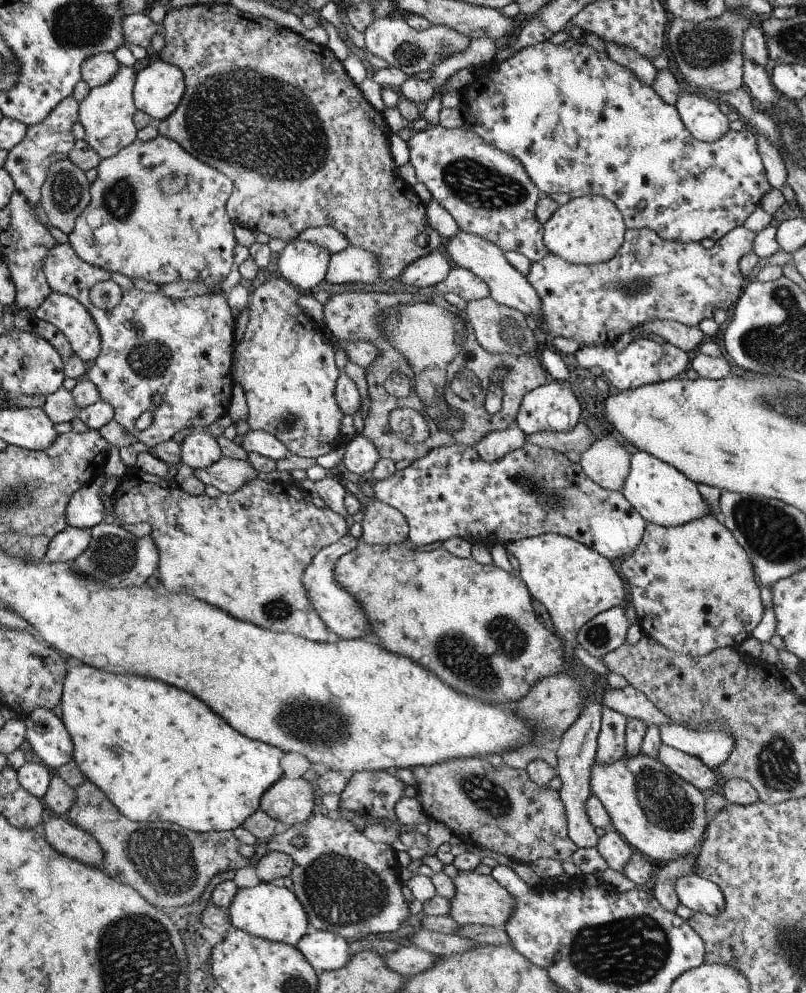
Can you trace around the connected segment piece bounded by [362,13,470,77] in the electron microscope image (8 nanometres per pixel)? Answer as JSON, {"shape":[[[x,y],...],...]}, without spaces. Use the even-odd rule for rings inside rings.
{"shape":[[[398,13],[373,20],[362,33],[367,52],[387,62],[389,67],[399,68],[408,77],[414,76],[418,71],[425,72],[433,68],[442,61],[441,58],[449,57],[455,52],[463,52],[469,46],[470,40],[447,26],[430,25],[427,30],[413,30],[405,22],[404,16]]]}

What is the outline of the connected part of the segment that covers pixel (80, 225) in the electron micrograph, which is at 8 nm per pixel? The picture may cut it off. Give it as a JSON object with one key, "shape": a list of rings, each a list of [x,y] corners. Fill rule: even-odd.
{"shape":[[[159,135],[152,140],[147,140],[147,142],[135,139],[129,146],[125,146],[123,150],[117,152],[115,156],[100,159],[95,172],[97,172],[96,178],[88,186],[90,194],[89,204],[75,218],[73,230],[67,235],[69,246],[73,248],[73,252],[83,262],[87,262],[87,264],[106,270],[107,272],[119,272],[119,274],[123,274],[127,278],[142,278],[147,282],[153,282],[153,284],[157,285],[176,283],[178,280],[184,280],[219,288],[219,284],[225,280],[227,274],[234,267],[233,248],[236,245],[236,240],[233,236],[233,224],[229,220],[225,210],[225,202],[227,202],[227,198],[229,198],[229,195],[233,191],[233,183],[225,174],[221,174],[221,172],[215,170],[213,167],[199,162],[197,158],[193,158],[191,154],[187,154],[177,142]]]}

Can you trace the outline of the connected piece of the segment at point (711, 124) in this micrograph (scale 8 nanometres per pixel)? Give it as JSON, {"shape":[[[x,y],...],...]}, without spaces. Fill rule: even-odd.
{"shape":[[[679,93],[673,106],[685,130],[701,142],[715,142],[729,128],[729,120],[719,110],[716,102],[701,94]]]}

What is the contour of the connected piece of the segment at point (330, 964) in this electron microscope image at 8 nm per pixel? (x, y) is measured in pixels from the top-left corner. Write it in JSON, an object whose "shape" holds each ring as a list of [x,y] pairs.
{"shape":[[[310,930],[295,948],[311,965],[315,974],[339,970],[349,960],[349,945],[342,936],[329,931]]]}

